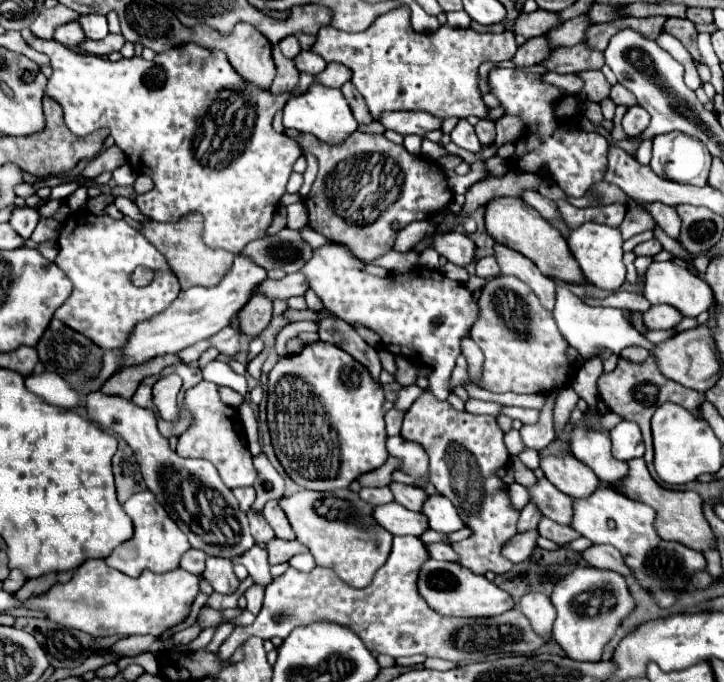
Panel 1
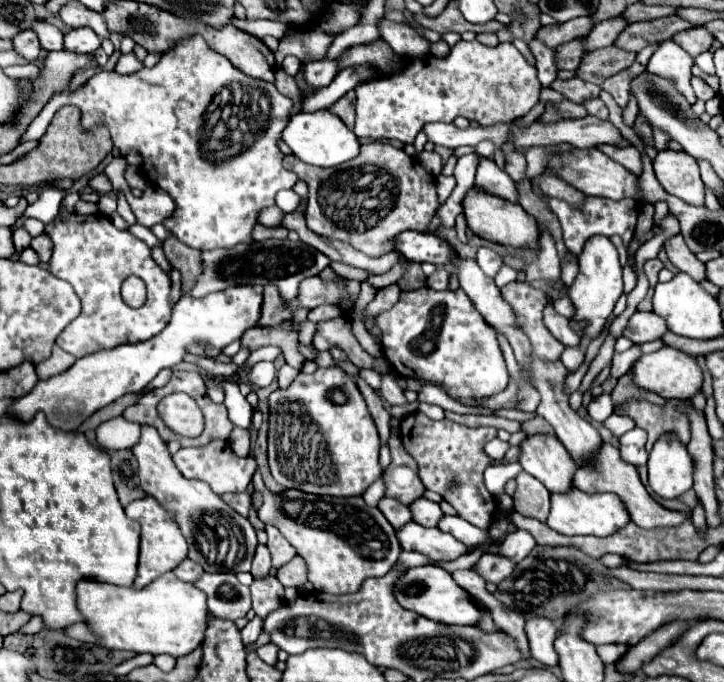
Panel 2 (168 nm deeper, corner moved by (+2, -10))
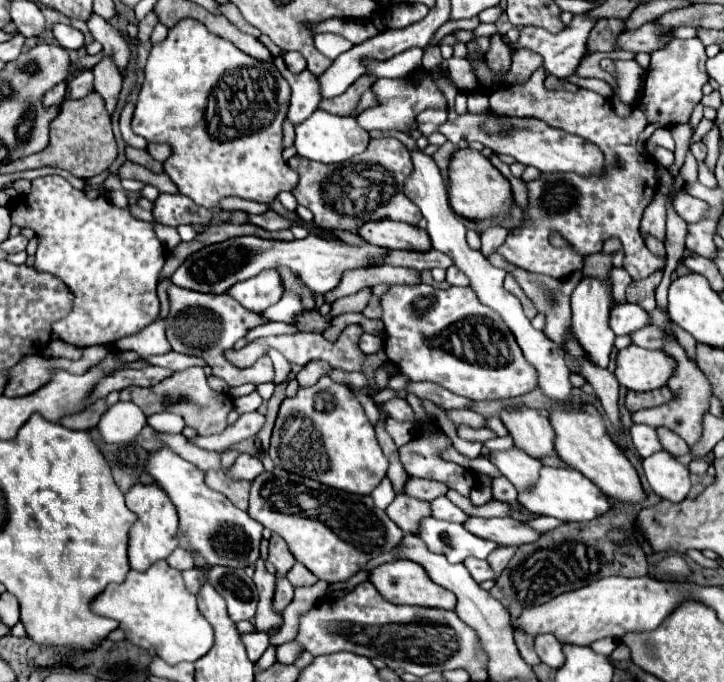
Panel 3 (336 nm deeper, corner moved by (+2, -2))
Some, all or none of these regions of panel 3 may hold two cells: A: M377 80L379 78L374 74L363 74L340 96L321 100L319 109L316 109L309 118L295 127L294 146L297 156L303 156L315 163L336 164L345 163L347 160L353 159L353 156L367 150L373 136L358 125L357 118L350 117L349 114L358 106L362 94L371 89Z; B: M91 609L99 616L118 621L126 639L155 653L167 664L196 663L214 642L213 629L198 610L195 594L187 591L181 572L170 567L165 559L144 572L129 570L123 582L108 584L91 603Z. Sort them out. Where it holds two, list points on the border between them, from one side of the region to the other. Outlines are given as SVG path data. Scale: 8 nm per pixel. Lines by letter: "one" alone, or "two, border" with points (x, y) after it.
A: two, border (319, 109), (324, 109), (329, 113), (337, 115), (348, 115)
B: one

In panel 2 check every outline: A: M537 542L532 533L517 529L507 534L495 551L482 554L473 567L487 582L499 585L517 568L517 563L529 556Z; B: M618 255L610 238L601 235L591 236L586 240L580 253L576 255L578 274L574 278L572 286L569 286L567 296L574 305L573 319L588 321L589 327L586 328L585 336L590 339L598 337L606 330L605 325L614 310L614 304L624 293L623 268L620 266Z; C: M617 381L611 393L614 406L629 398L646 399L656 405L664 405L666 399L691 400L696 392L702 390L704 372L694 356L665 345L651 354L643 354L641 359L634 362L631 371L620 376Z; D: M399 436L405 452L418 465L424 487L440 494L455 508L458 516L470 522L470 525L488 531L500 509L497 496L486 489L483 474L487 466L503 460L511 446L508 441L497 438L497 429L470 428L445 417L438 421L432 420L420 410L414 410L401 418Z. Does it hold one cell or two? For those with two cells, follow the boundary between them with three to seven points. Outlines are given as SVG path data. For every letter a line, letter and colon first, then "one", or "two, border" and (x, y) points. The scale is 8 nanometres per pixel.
A: two, border (495, 550), (505, 555), (516, 563)
B: one
C: two, border (631, 370), (634, 382), (640, 387), (655, 391), (665, 399)
D: two, border (496, 437), (490, 439), (483, 446), (483, 450), (495, 462)

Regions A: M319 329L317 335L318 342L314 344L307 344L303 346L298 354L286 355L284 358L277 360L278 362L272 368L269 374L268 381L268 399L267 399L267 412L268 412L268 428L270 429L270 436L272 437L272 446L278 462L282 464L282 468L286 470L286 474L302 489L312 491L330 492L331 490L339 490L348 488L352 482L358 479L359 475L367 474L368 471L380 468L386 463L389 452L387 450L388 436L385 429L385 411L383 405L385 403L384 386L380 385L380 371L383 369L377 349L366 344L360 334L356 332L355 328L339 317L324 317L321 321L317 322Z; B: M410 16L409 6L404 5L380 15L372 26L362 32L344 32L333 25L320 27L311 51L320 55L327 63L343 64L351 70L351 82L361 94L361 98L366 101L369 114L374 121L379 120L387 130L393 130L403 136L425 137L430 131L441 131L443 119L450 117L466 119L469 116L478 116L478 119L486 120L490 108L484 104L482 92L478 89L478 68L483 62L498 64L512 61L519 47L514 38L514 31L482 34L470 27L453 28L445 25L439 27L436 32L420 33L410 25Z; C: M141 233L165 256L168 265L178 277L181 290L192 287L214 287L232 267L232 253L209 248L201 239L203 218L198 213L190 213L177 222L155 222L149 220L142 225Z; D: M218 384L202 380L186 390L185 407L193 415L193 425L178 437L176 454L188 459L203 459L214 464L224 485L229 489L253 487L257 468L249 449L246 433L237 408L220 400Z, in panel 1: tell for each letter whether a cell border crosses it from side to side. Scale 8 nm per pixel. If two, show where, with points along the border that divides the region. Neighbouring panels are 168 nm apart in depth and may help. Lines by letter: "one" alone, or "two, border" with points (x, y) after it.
A: two, border (319, 341), (336, 345), (346, 351), (378, 383)
B: two, border (379, 119), (386, 111), (399, 110), (423, 110), (442, 119)
C: one
D: one

